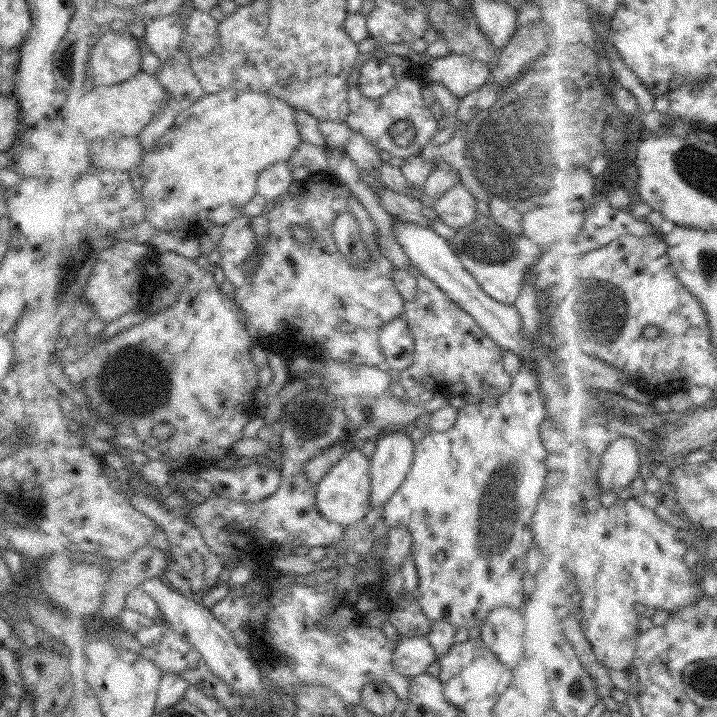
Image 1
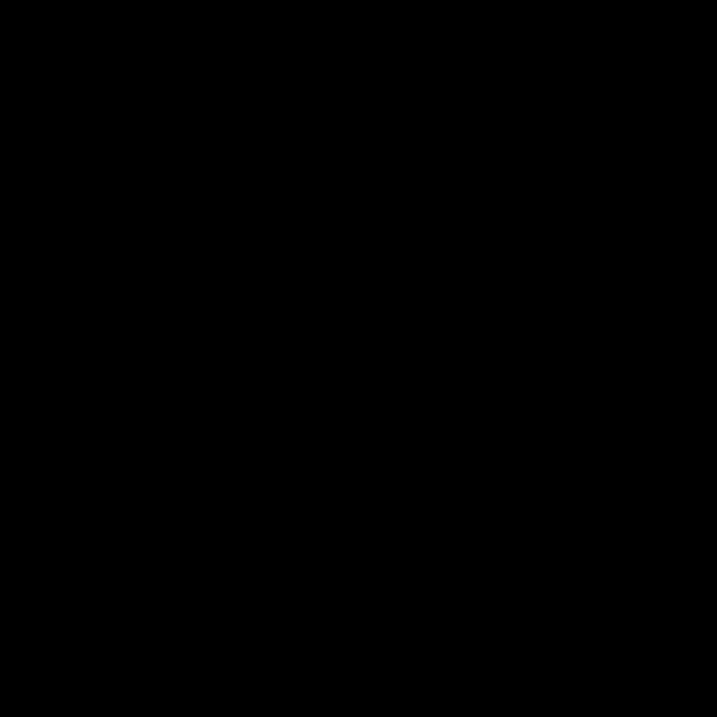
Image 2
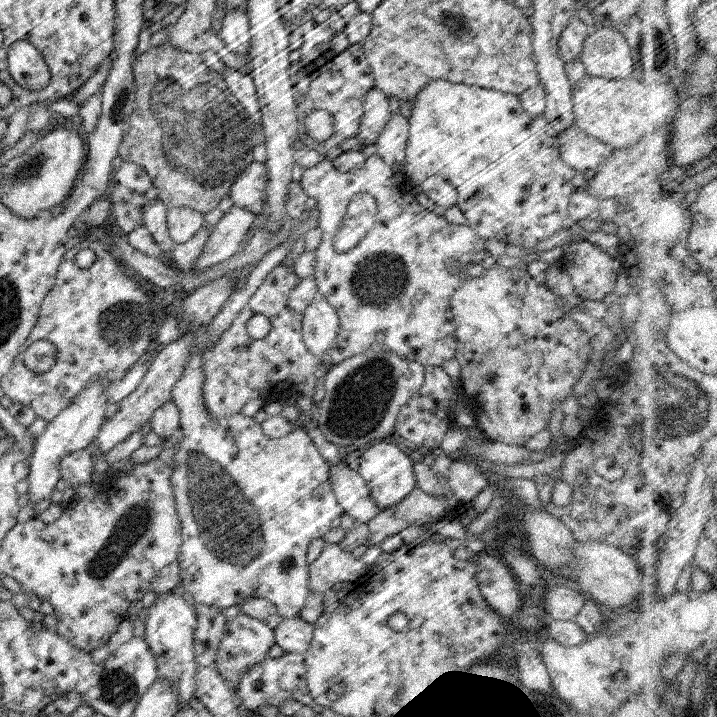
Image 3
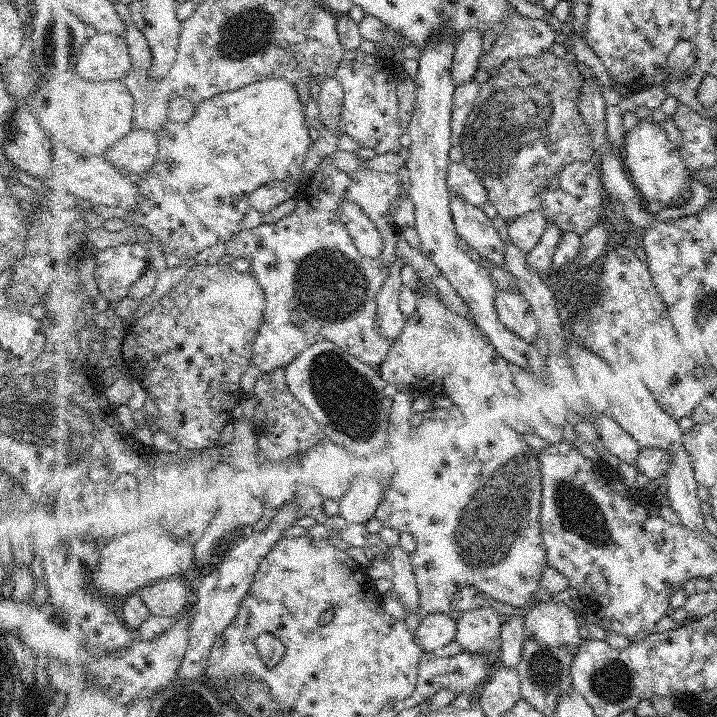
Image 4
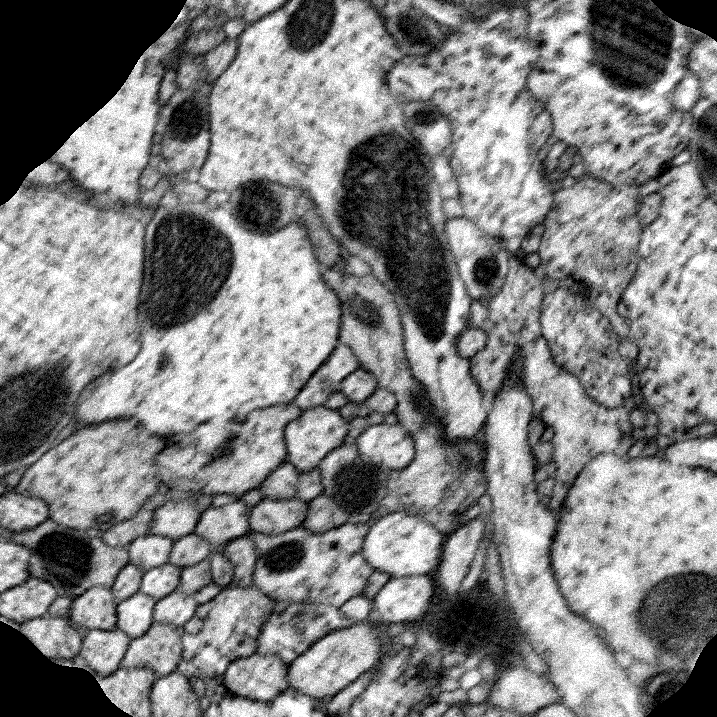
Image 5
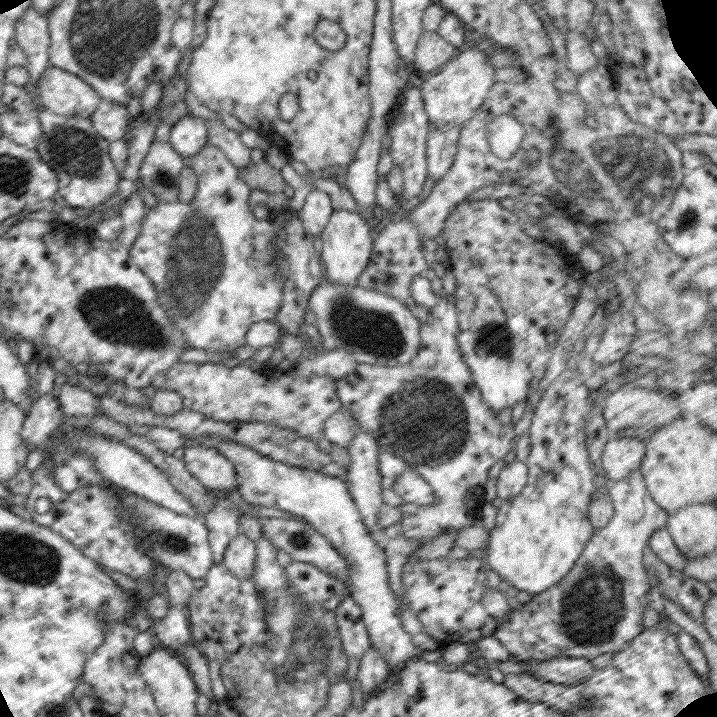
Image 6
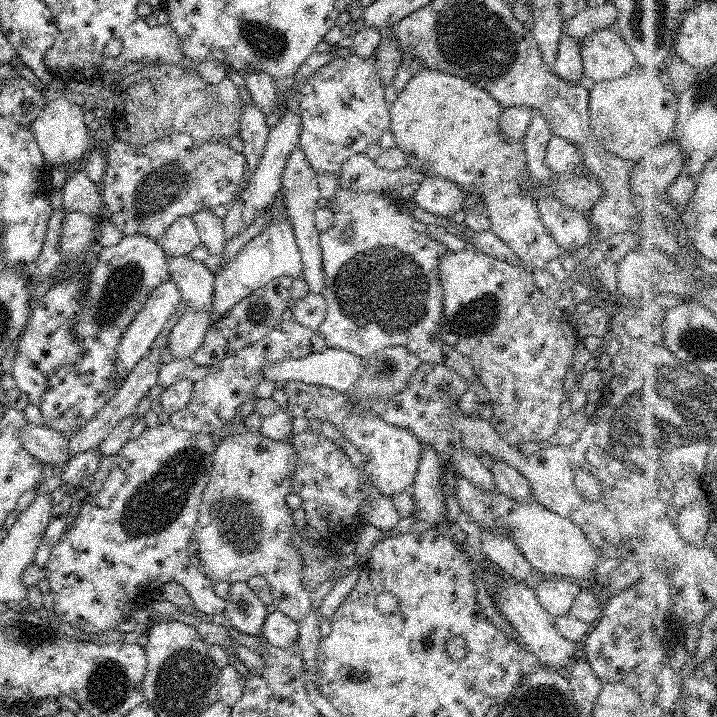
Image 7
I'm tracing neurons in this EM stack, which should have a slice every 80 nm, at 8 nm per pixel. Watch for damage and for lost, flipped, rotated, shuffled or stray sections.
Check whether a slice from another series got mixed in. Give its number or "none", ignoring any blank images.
5

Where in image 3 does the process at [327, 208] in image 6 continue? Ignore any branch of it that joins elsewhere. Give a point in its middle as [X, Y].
[351, 494]

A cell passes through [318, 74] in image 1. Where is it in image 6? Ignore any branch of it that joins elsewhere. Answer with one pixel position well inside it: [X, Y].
[595, 608]

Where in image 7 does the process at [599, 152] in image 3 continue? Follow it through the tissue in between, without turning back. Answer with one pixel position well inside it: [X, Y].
[561, 156]

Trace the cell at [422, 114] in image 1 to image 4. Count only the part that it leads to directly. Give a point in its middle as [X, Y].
[371, 115]

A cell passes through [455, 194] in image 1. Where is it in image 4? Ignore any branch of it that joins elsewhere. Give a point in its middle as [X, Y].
[465, 182]

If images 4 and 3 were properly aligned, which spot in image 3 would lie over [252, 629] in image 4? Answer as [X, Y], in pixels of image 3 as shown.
[471, 631]

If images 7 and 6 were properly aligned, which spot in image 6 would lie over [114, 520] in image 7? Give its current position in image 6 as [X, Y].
[79, 320]

